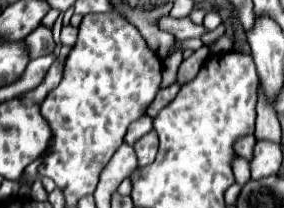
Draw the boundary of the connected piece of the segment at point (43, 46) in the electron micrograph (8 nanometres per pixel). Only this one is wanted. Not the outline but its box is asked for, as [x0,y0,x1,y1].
[25,26,57,58]

